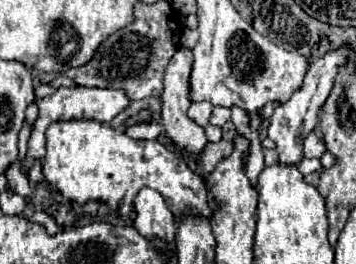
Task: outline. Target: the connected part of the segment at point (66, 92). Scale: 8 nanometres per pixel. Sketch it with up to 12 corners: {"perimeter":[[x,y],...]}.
{"perimeter":[[59,87],[39,101],[27,171],[45,155],[53,121],[109,123],[129,105],[123,89]]}

